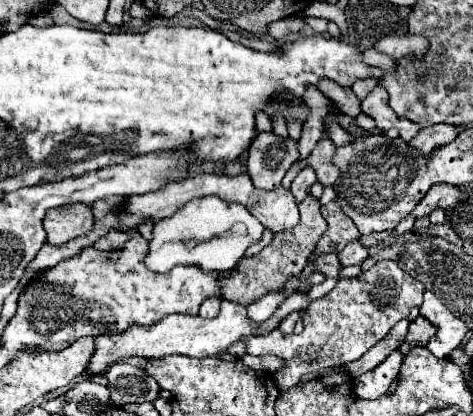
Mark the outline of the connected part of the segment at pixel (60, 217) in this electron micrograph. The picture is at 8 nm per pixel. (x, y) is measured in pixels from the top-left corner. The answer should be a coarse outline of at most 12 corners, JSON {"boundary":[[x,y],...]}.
{"boundary":[[85,204],[45,214],[47,242],[61,246],[95,222]]}

